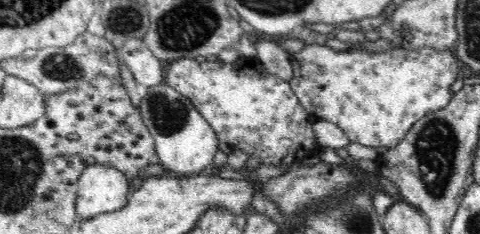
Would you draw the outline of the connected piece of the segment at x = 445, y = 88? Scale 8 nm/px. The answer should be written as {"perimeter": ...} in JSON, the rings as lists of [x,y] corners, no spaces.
{"perimeter":[[[324,30],[326,36],[332,38],[328,44],[307,44],[304,48],[291,55],[292,78],[289,85],[298,97],[300,104],[311,114],[322,120],[336,124],[351,143],[360,144],[374,149],[390,149],[399,146],[416,120],[436,110],[442,110],[452,98],[452,83],[460,79],[463,70],[458,66],[452,48],[436,50],[420,47],[406,50],[400,46],[390,46],[385,50],[364,52],[352,50],[334,50],[334,42],[340,44],[330,30]]]}

